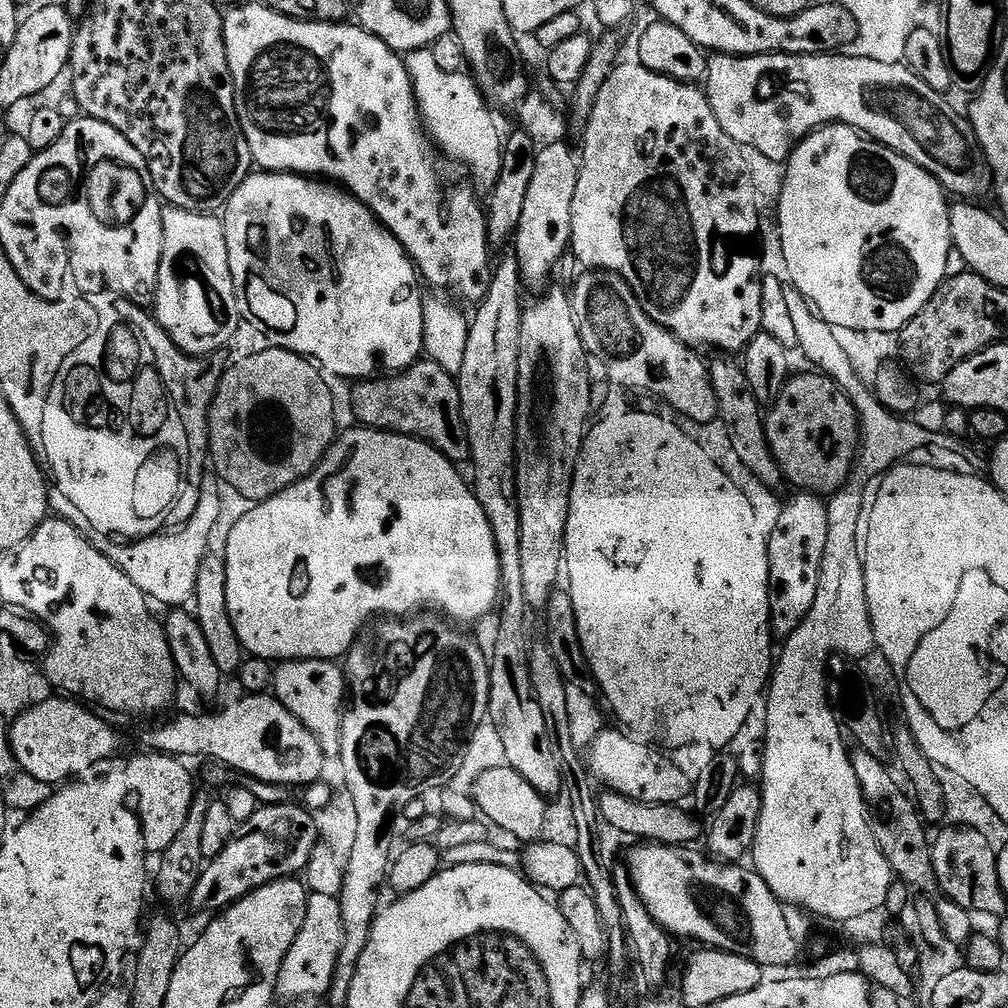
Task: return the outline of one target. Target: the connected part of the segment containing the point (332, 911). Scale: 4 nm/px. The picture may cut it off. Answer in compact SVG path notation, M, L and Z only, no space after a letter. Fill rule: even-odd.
M311 893L308 897L306 922L302 922L302 930L284 955L276 983L277 997L281 1001L300 1000L303 996L327 997L332 986L332 975L336 972L336 955L343 941L342 906L339 899L330 894Z

